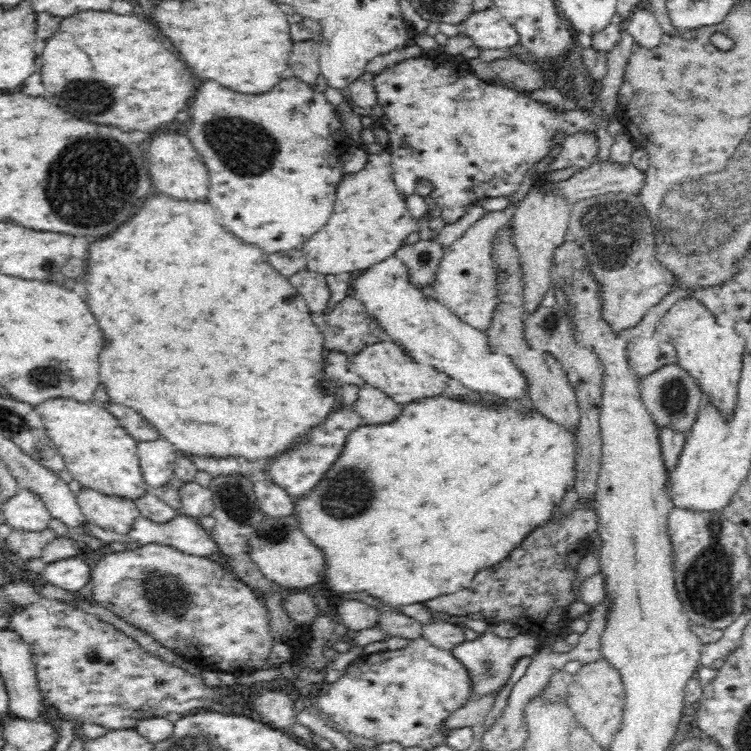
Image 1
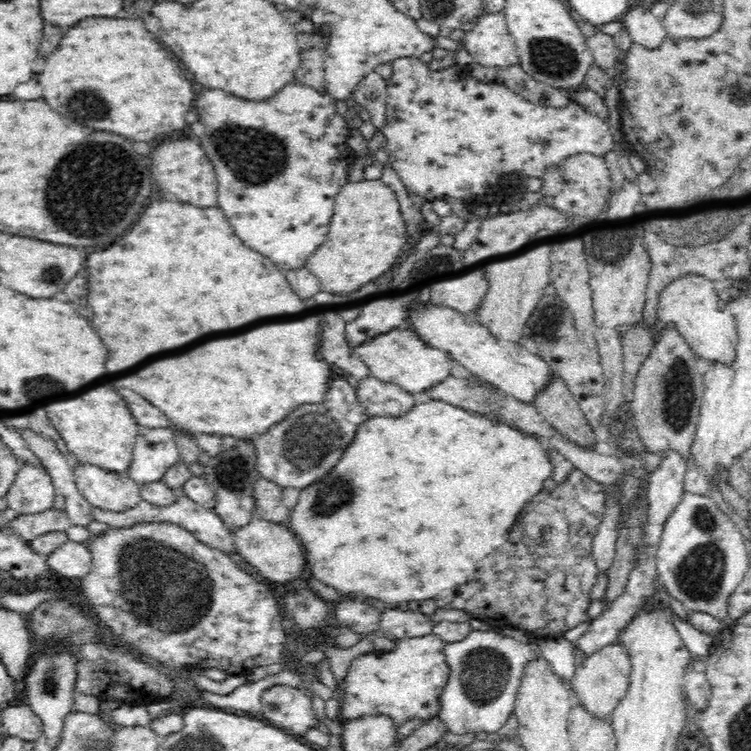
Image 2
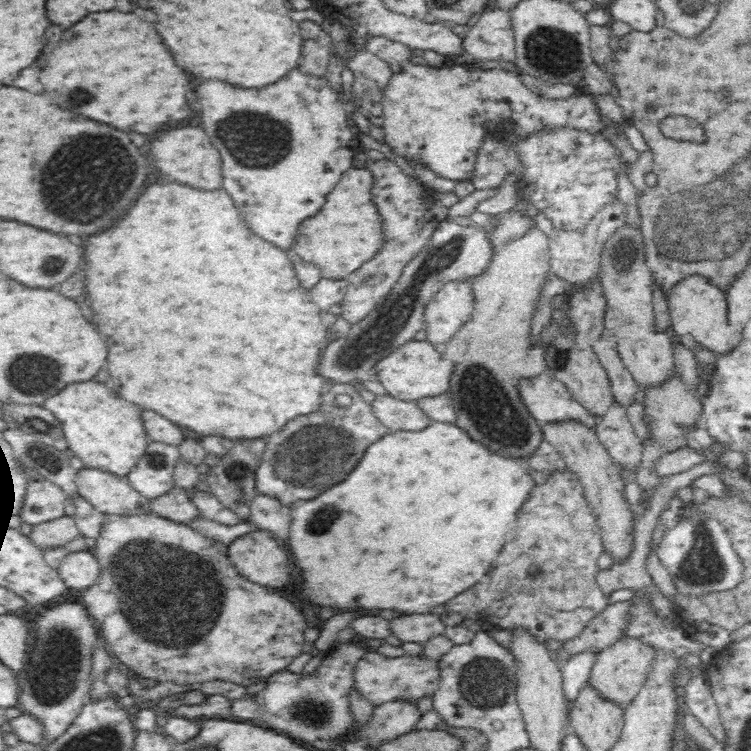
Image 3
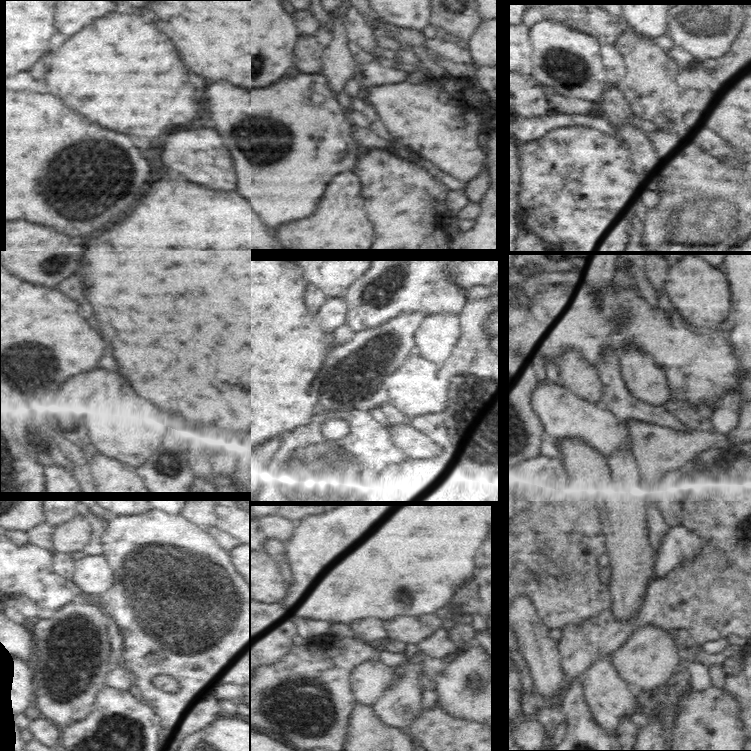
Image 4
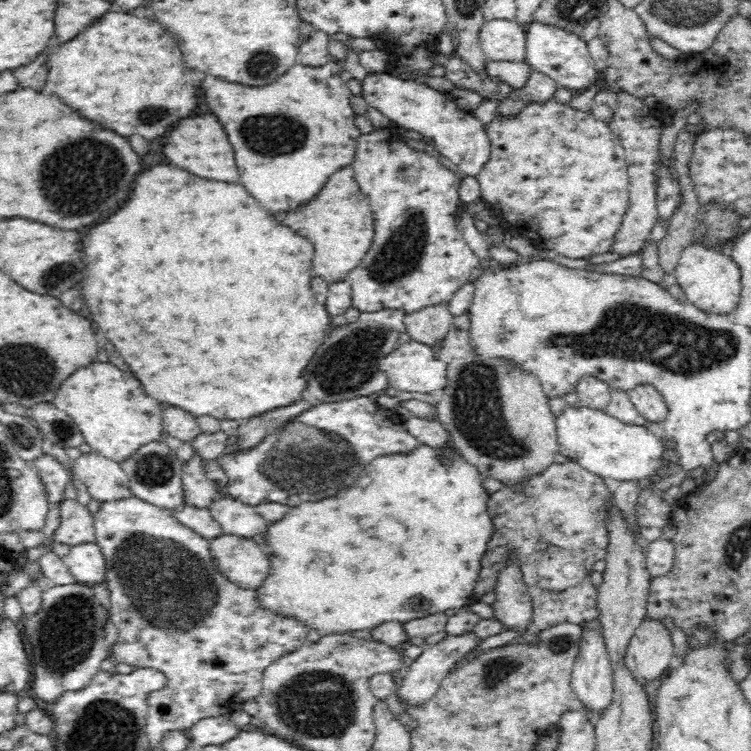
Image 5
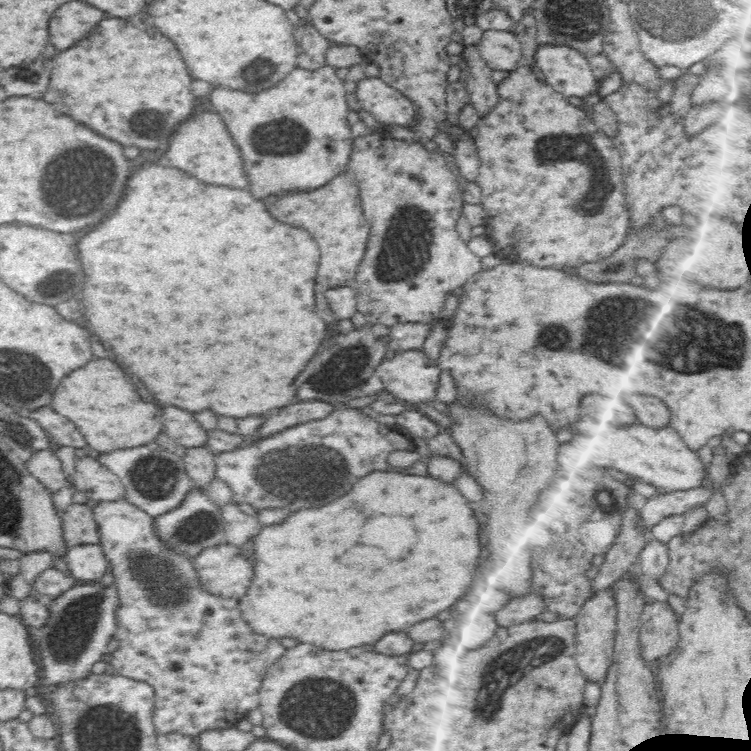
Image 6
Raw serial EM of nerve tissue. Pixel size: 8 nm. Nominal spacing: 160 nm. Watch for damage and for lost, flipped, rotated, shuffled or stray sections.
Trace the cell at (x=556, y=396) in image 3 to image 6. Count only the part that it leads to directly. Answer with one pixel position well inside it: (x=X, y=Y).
(x=658, y=456)

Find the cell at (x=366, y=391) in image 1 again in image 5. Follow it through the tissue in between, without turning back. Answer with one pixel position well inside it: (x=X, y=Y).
(x=431, y=432)

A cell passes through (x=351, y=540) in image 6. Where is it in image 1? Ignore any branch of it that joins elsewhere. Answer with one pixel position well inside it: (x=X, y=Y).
(x=413, y=507)

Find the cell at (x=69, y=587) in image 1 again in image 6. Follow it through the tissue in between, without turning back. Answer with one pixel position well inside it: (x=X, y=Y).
(x=87, y=564)

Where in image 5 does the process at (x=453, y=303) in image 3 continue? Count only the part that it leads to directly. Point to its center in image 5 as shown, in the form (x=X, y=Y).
(x=430, y=325)

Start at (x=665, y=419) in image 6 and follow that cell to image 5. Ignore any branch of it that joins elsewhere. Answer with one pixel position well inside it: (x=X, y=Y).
(x=648, y=402)

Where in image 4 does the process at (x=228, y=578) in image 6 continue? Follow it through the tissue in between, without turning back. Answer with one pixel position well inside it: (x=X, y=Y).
(x=256, y=573)

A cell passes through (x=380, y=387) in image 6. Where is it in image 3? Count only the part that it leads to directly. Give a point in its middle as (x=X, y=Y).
(x=454, y=252)

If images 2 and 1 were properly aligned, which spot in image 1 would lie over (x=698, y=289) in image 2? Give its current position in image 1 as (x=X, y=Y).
(x=702, y=304)

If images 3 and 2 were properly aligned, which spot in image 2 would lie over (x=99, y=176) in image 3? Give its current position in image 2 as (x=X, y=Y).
(x=102, y=185)

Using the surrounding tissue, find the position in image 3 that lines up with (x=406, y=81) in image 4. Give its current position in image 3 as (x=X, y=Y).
(x=410, y=77)

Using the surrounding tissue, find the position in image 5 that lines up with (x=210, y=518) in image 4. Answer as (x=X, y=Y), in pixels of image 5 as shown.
(x=197, y=510)

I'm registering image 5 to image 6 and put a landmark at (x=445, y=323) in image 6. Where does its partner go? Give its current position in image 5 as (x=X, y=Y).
(x=448, y=317)

